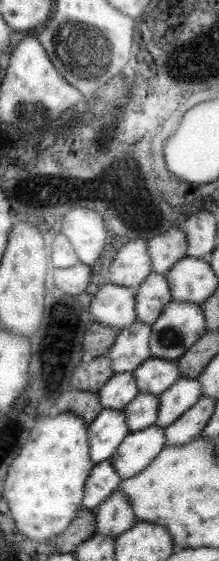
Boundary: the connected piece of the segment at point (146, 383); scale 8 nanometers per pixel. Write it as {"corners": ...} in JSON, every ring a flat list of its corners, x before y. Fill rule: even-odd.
{"corners":[[149,357,132,371,133,381,138,392,143,394,161,394,178,380,177,359,165,360,163,358]]}

